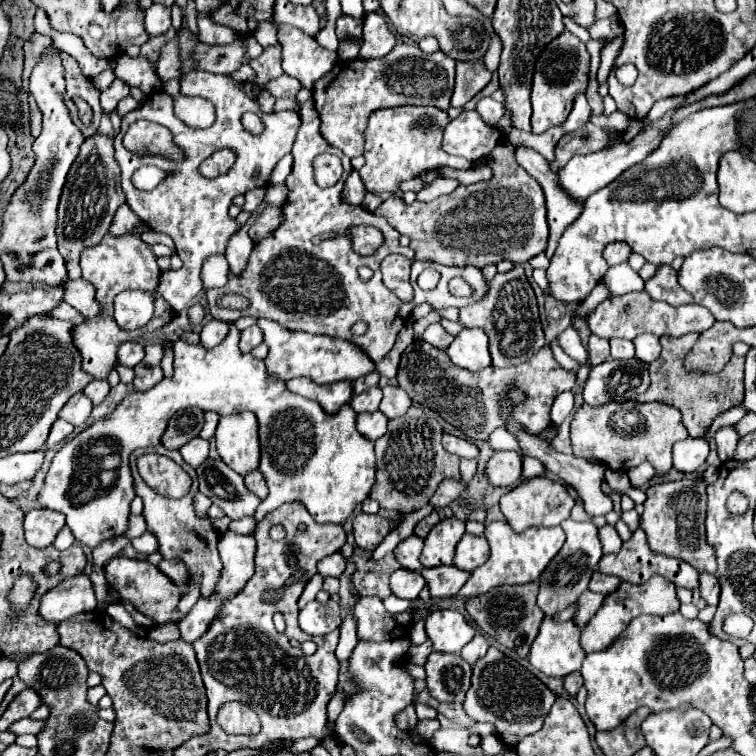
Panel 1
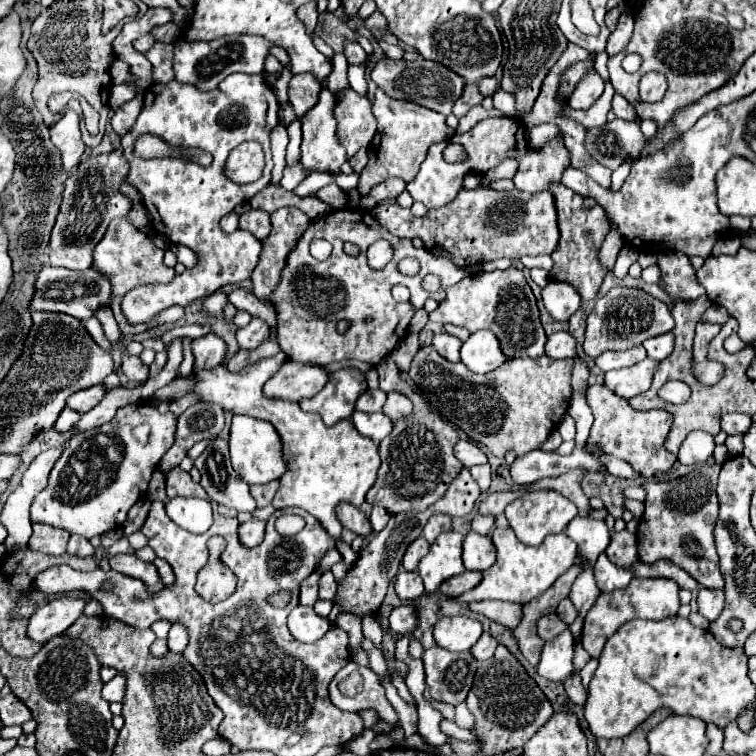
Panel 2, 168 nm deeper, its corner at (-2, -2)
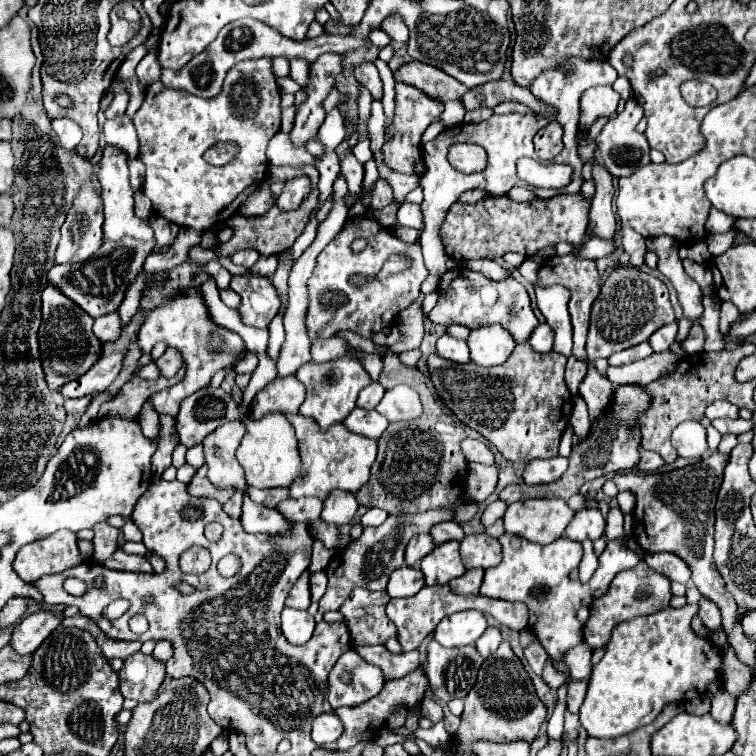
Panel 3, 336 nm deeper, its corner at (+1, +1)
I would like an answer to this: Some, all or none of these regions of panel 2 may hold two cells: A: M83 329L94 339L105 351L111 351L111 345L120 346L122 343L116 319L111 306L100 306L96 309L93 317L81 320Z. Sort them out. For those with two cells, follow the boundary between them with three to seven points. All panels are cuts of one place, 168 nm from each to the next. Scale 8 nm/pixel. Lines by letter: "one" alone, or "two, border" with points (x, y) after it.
A: two, border (93, 317), (99, 322), (104, 335), (112, 343)

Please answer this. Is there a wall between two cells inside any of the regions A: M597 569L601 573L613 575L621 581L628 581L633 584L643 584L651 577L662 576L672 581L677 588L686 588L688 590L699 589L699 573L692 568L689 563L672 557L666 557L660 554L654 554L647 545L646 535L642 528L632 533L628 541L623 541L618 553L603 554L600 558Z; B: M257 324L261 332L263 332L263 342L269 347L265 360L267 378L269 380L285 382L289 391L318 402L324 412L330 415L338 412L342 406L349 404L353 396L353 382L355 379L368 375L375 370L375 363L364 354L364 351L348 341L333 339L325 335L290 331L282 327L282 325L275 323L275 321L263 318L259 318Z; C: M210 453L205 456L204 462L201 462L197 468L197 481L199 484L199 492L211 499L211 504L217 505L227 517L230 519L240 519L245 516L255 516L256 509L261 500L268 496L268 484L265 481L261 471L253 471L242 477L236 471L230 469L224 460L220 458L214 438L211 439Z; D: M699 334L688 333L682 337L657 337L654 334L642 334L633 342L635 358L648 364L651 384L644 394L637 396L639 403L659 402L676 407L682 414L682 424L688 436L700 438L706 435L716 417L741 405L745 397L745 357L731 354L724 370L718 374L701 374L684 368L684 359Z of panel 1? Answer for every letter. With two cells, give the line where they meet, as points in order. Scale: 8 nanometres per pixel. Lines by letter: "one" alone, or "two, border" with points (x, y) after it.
A: one
B: two, border (353, 381), (342, 379), (317, 384), (306, 376), (298, 376), (285, 382)
C: two, border (244, 477), (243, 483), (245, 486), (260, 500)
D: two, border (659, 338), (660, 354), (648, 364)

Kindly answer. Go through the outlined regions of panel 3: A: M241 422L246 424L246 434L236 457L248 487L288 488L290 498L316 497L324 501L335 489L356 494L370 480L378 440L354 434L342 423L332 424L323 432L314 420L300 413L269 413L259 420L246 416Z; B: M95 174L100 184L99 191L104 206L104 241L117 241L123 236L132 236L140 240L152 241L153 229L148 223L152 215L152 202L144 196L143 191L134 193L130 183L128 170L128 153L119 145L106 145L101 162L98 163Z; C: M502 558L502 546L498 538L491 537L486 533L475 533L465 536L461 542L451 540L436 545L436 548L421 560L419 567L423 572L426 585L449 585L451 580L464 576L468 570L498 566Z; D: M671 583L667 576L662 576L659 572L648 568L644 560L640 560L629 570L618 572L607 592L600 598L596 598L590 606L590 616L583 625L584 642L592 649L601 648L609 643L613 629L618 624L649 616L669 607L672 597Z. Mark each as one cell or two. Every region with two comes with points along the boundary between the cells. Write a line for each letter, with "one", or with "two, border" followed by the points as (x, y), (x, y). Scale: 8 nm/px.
A: two, border (285, 414), (295, 433), (301, 463), (301, 472), (288, 488)
B: two, border (134, 193), (132, 196), (133, 212), (140, 219), (147, 221)
C: two, border (460, 542), (459, 557), (467, 570)
D: one

